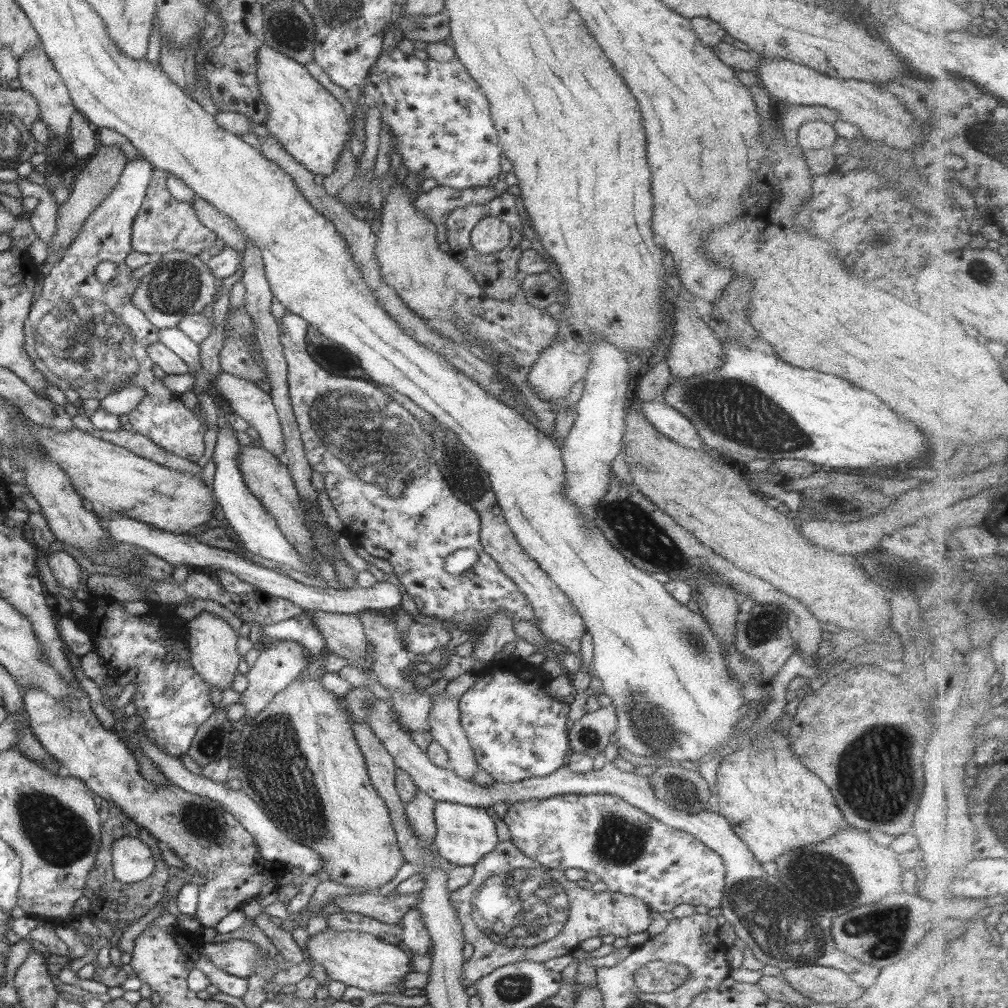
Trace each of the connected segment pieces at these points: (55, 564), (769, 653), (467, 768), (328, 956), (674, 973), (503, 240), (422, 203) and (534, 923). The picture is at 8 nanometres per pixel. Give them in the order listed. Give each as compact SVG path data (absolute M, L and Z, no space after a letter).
M69 549L49 553L47 562L57 582L64 588L77 592L80 584L79 557Z
M756 603L748 614L740 617L737 625L735 647L746 659L750 659L761 668L761 676L764 682L768 682L769 685L786 660L799 652L787 625L787 620L787 614L780 605Z
M443 693L432 696L429 732L446 750L449 767L454 769L454 773L464 781L470 781L478 773L479 765L460 722L459 699L448 698Z
M327 927L308 941L311 960L324 966L327 976L343 982L346 986L356 986L374 994L394 994L404 992L401 982L413 970L411 958L403 946L392 945L368 932L359 930L334 930Z
M650 961L632 974L636 987L644 993L670 993L680 988L691 975L687 965L672 961Z
M484 216L471 231L472 246L485 255L502 250L509 245L511 229L505 218Z
M437 185L423 192L416 200L415 205L422 211L437 228L439 243L447 242L447 216L461 206L470 204L488 204L498 194L494 187L474 187L464 190Z
M502 841L496 845L496 848L483 856L474 866L475 872L469 884L463 888L451 892L453 907L457 908L457 915L464 931L464 936L468 944L472 944L472 956L468 956L468 960L464 959L463 964L463 981L462 984L467 988L473 985L479 978L490 974L493 970L500 968L506 964L520 962L524 960L536 961L544 963L550 958L558 958L558 956L566 956L579 948L579 944L592 937L602 937L607 934L612 934L618 938L627 938L630 934L638 934L638 932L646 932L652 917L650 917L651 909L640 898L632 895L622 895L620 892L600 892L596 893L584 883L570 882L565 877L565 872L558 869L550 871L543 864L537 863L535 860L530 860L512 841Z

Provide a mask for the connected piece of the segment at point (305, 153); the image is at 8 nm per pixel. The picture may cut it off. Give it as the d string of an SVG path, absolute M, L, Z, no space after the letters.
M264 43L257 57L258 86L267 104L265 127L300 164L312 174L330 176L345 146L354 147L348 109L324 88L304 65L284 56Z

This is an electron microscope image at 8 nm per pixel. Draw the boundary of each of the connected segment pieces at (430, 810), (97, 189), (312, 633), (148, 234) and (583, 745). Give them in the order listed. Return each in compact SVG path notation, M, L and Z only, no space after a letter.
M418 789L412 802L405 804L409 826L424 848L434 842L437 831L434 816L436 801L430 797L426 792Z
M117 145L99 146L94 154L84 163L81 173L71 184L71 195L67 202L59 205L57 212L57 229L51 242L48 242L49 250L61 251L76 238L79 228L84 224L85 218L112 192L119 181L128 159L126 154Z
M304 611L295 618L262 627L263 640L277 638L299 642L310 658L325 654L325 640L313 623L313 616Z
M153 169L152 180L132 223L132 248L152 257L172 251L184 251L190 255L200 256L201 252L206 252L219 244L217 234L199 221L190 202L178 201L172 197L166 188L168 175L168 171Z
M613 704L585 713L578 722L572 724L572 729L568 731L571 752L596 758L615 738L617 724L617 712Z

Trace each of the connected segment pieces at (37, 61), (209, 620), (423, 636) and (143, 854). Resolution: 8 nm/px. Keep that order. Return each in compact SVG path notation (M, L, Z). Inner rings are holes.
M41 46L34 47L20 57L18 80L21 82L20 91L32 93L39 101L40 118L49 128L50 136L63 138L68 132L75 106L60 73L54 69L53 63Z
M201 611L193 619L185 622L185 626L185 640L191 652L190 662L194 670L210 686L218 686L222 691L230 688L234 676L238 673L238 662L243 659L236 651L238 632L227 621L208 611Z
M414 622L403 632L401 640L403 647L413 657L417 654L430 654L442 646L446 648L451 638L450 632L442 623L428 625Z
M134 837L112 842L111 855L115 877L126 884L138 884L154 873L155 858L149 846Z

